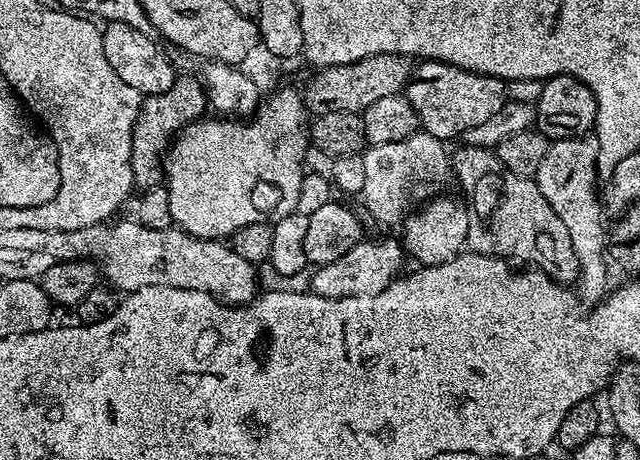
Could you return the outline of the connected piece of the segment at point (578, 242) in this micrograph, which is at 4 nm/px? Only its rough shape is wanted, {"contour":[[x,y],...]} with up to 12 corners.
{"contour":[[594,133],[554,140],[533,175],[573,240],[580,291],[608,289]]}

